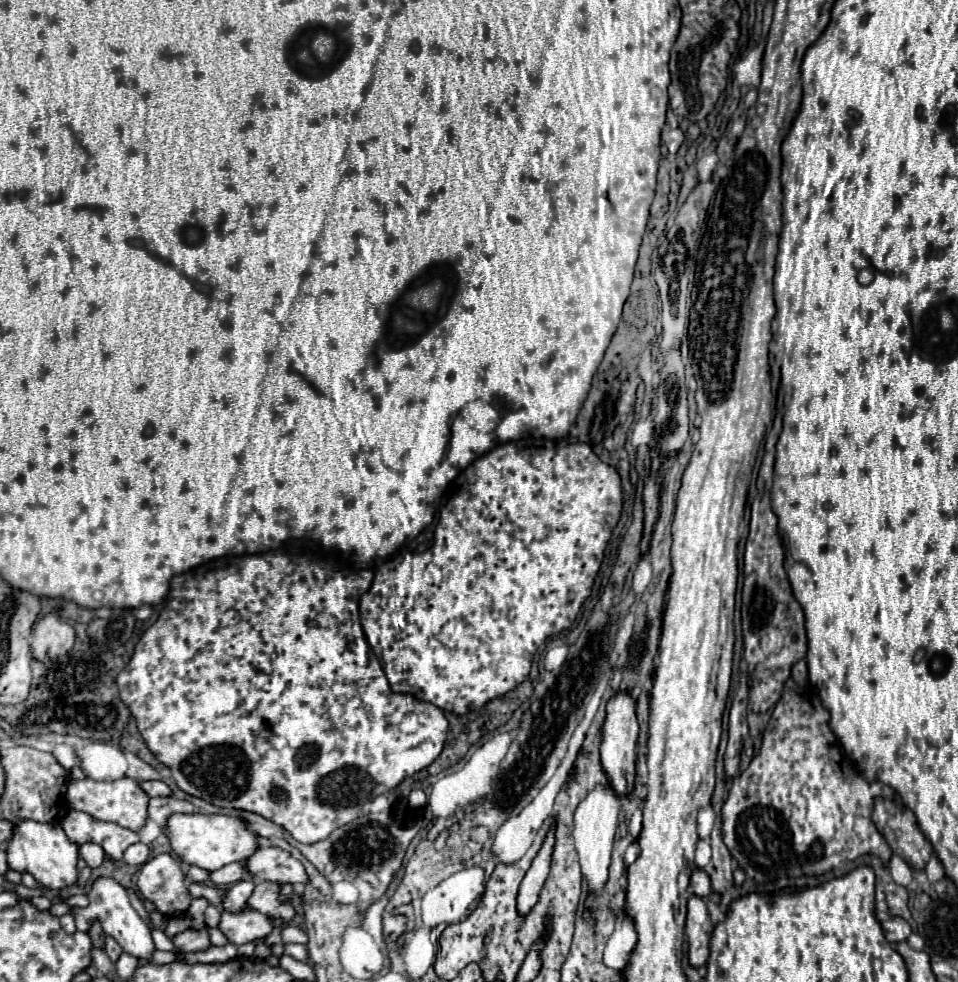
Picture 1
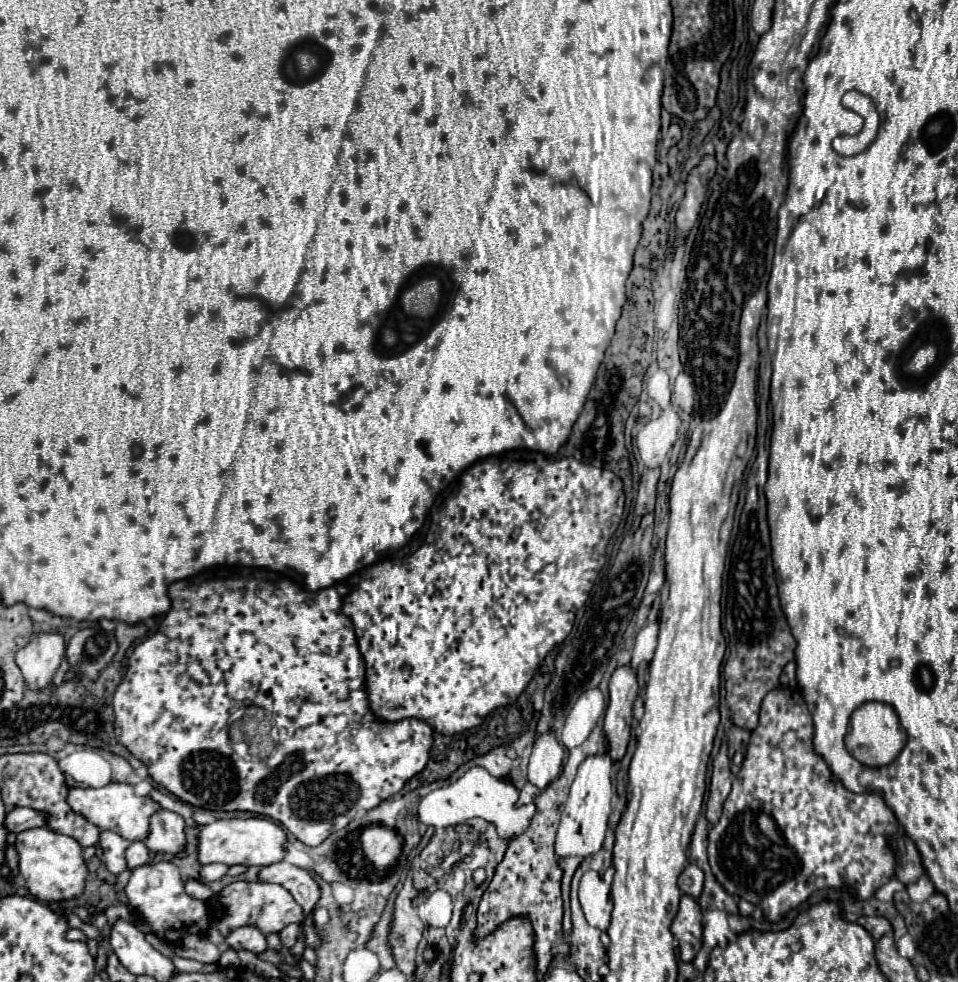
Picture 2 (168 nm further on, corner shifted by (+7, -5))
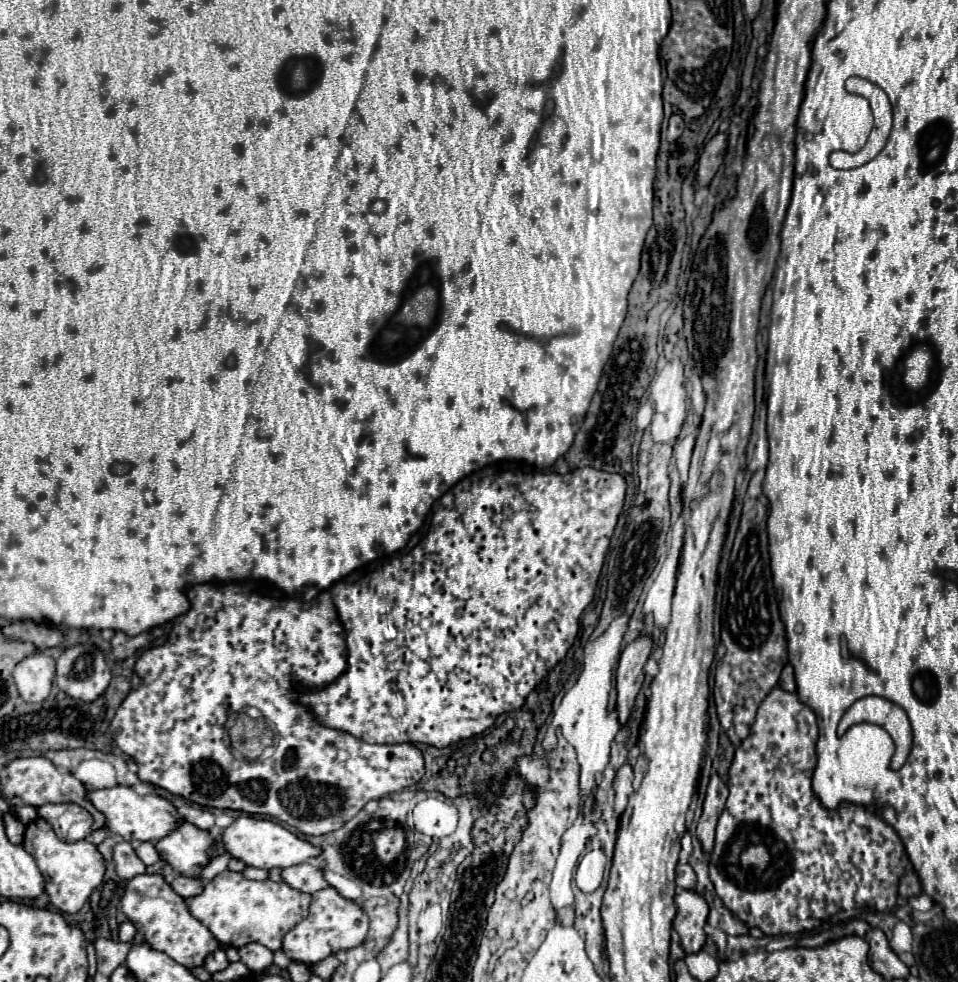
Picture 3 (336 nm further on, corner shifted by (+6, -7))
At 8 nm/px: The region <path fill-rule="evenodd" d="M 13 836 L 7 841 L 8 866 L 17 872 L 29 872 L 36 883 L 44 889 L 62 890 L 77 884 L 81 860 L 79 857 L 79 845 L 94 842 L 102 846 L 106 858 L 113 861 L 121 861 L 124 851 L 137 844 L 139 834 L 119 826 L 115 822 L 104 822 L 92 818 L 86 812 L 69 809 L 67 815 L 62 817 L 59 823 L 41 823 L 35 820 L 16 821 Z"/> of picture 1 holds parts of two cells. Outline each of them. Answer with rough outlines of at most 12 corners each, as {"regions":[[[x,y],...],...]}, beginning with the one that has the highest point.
{"regions":[[[71,808],[59,823],[72,842],[102,846],[110,862],[140,840],[134,830]],[[16,821],[8,866],[44,889],[77,884],[81,860],[60,823]]]}

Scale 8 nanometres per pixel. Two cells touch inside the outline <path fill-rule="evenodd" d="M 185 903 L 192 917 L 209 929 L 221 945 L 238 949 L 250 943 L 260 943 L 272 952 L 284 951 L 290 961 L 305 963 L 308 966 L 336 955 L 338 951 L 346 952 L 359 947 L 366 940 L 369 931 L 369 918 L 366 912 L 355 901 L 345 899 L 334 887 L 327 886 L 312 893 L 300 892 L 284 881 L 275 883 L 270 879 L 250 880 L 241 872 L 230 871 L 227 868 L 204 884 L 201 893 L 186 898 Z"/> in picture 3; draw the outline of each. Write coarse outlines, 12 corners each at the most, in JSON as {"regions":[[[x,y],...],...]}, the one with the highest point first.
{"regions":[[[226,868],[185,900],[221,945],[281,950],[312,893]],[[330,886],[283,939],[312,966],[364,943],[369,918]]]}

